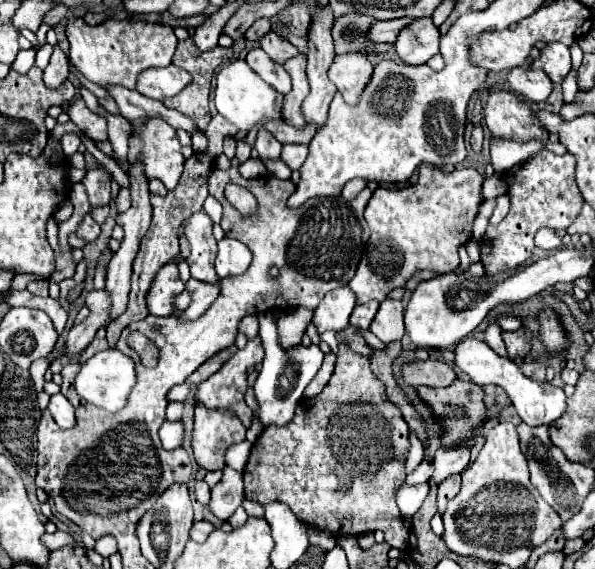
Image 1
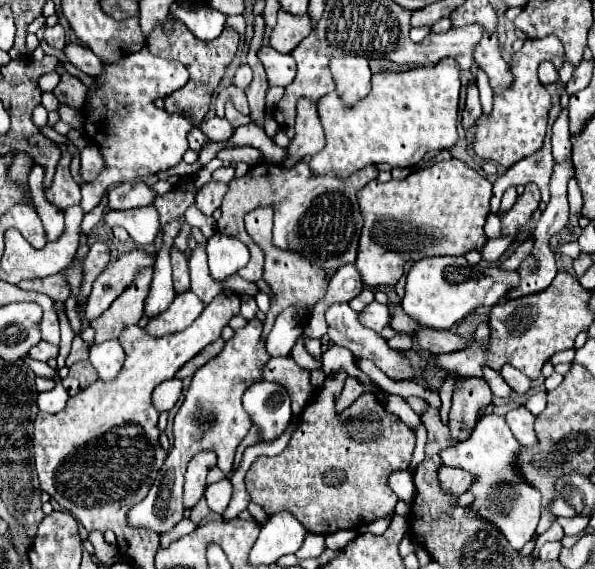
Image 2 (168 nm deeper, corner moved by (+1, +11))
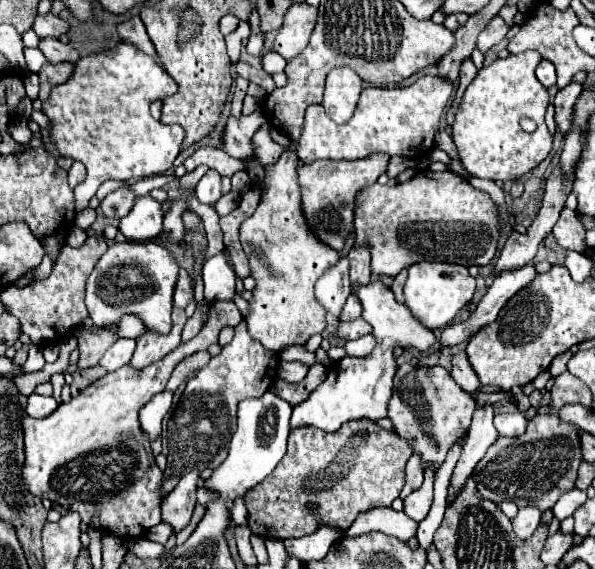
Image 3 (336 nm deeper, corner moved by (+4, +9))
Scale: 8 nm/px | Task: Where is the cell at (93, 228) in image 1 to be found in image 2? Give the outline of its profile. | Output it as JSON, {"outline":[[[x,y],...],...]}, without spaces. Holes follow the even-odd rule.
{"outline":[[[153,205],[137,207],[129,211],[109,211],[105,215],[107,225],[123,227],[131,239],[139,245],[149,245],[159,233],[159,215]]]}

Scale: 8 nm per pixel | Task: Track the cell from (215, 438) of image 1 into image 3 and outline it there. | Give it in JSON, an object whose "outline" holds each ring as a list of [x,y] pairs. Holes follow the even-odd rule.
{"outline":[[[200,471],[186,473],[162,501],[162,521],[170,523],[174,531],[182,531],[190,523],[192,511],[196,507],[198,481]]]}

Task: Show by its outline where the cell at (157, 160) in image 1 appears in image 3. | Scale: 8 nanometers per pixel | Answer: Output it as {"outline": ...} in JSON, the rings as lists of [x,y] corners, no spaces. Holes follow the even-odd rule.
{"outline":[[[126,43],[80,59],[74,75],[64,85],[54,87],[42,109],[52,121],[52,141],[62,155],[82,161],[88,171],[86,181],[74,189],[76,211],[84,211],[96,189],[108,179],[142,179],[172,167],[182,149],[184,129],[152,119],[150,103],[176,91],[178,83],[158,67],[154,57]]]}

